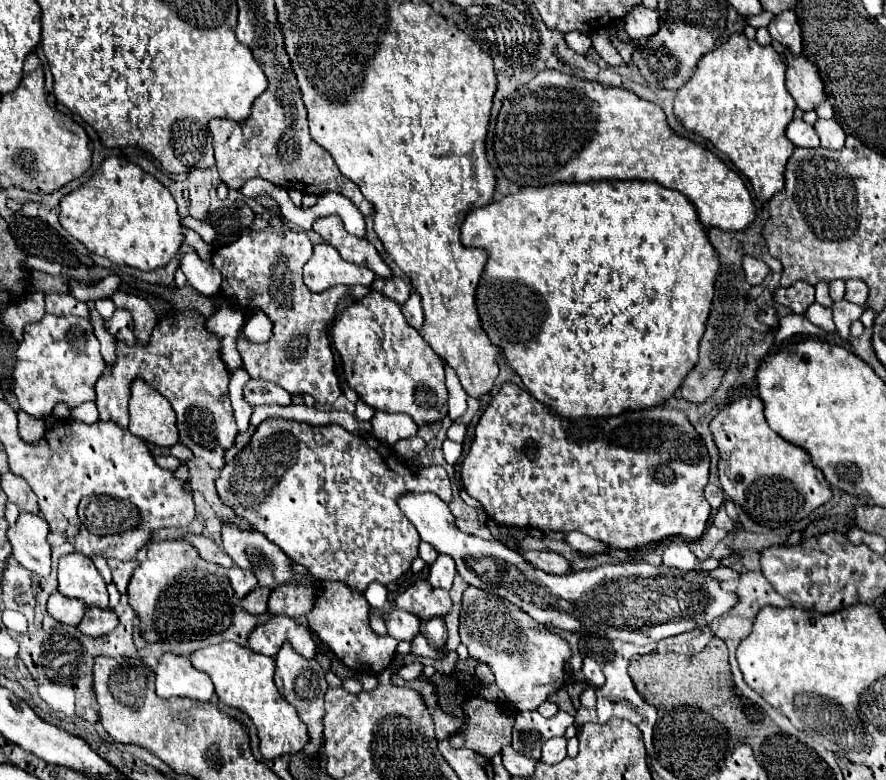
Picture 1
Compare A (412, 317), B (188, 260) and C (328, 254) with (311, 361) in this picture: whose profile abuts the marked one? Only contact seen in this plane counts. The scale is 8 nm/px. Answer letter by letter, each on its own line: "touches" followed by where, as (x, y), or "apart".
A: apart
B: touches (219, 273)
C: touches (329, 287)

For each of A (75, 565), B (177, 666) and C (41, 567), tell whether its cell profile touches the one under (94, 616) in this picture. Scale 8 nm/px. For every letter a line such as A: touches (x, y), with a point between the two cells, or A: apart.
A: touches (98, 607)
B: apart
C: apart

